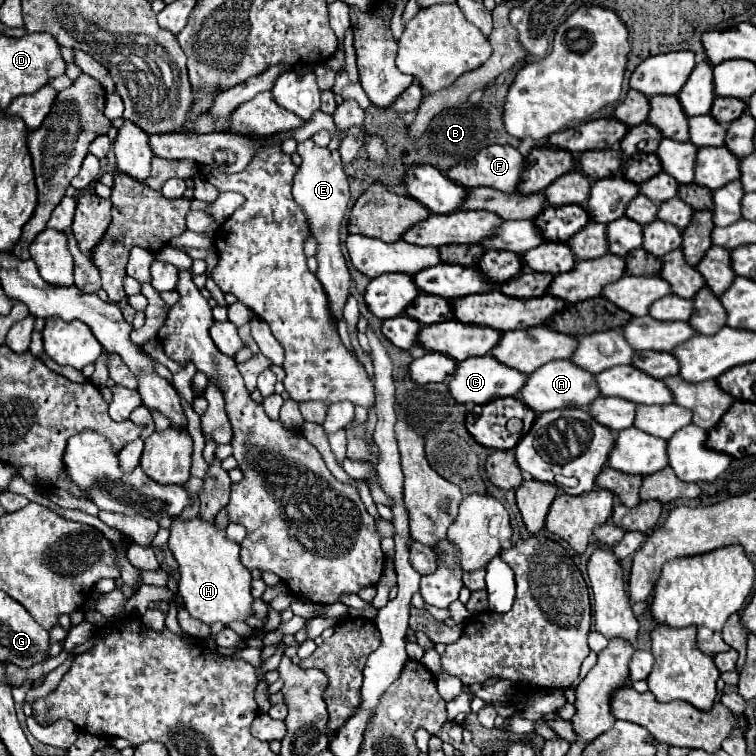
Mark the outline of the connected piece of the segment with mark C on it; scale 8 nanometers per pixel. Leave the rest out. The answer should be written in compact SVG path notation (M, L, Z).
M487 354L487 356L467 358L465 362L459 362L447 382L447 388L451 398L455 398L455 402L459 404L487 404L497 398L515 396L517 390L521 390L523 380L525 376L517 374L517 370L509 370L509 366L501 366L501 362L497 362L491 354Z

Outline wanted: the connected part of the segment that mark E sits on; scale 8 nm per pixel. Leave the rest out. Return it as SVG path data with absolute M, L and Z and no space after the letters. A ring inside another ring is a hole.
M305 140L297 146L297 154L301 156L303 164L299 166L299 172L295 174L293 196L297 204L305 210L311 232L319 244L317 278L323 284L323 290L329 298L329 312L333 314L333 320L339 322L343 318L345 302L351 294L351 276L349 276L341 246L339 246L339 226L341 226L341 220L345 216L347 202L349 202L349 184L347 184L347 176L343 172L341 156L337 150L319 148L313 140Z

